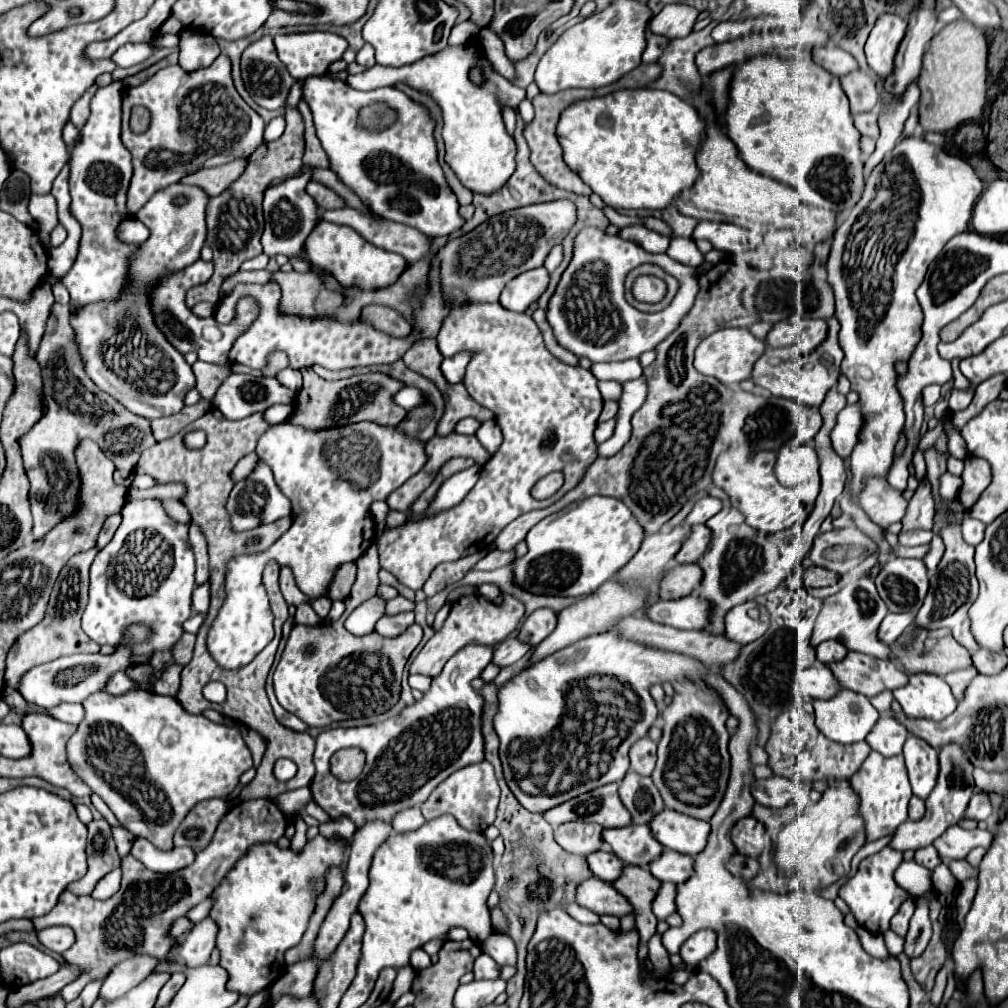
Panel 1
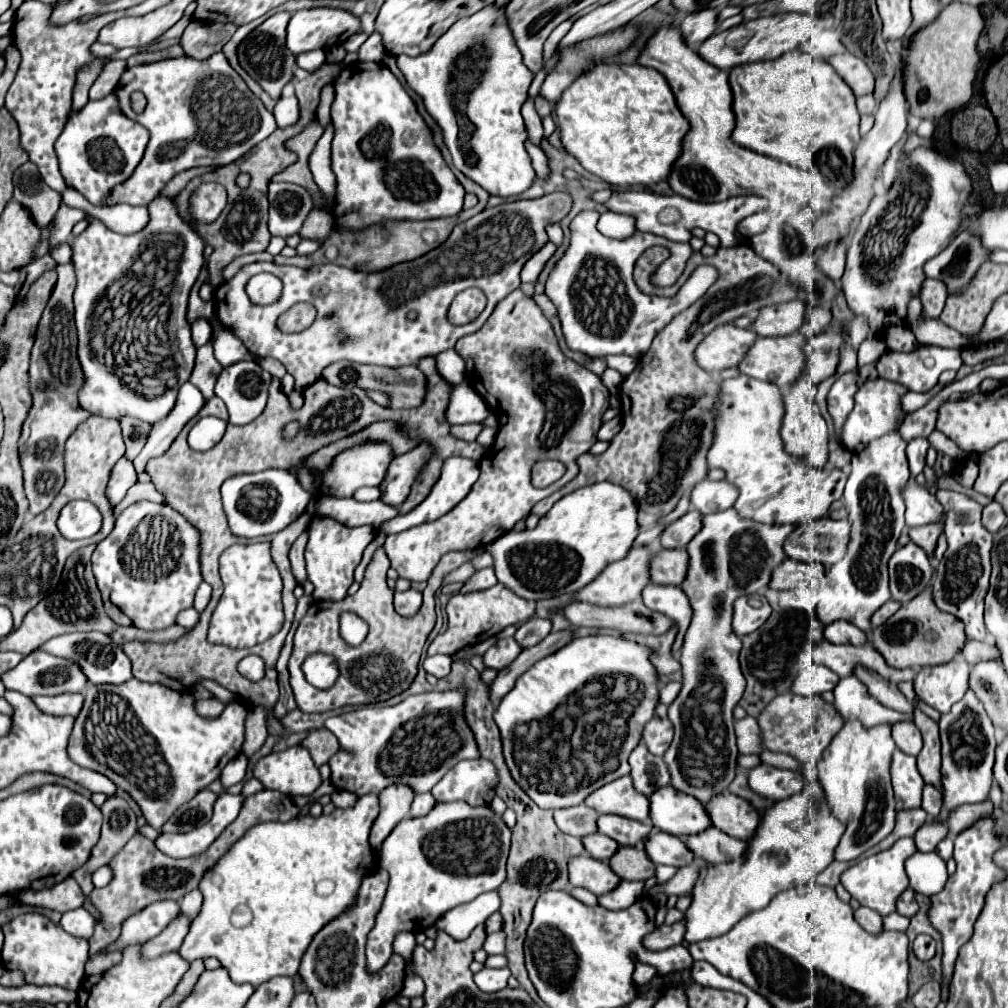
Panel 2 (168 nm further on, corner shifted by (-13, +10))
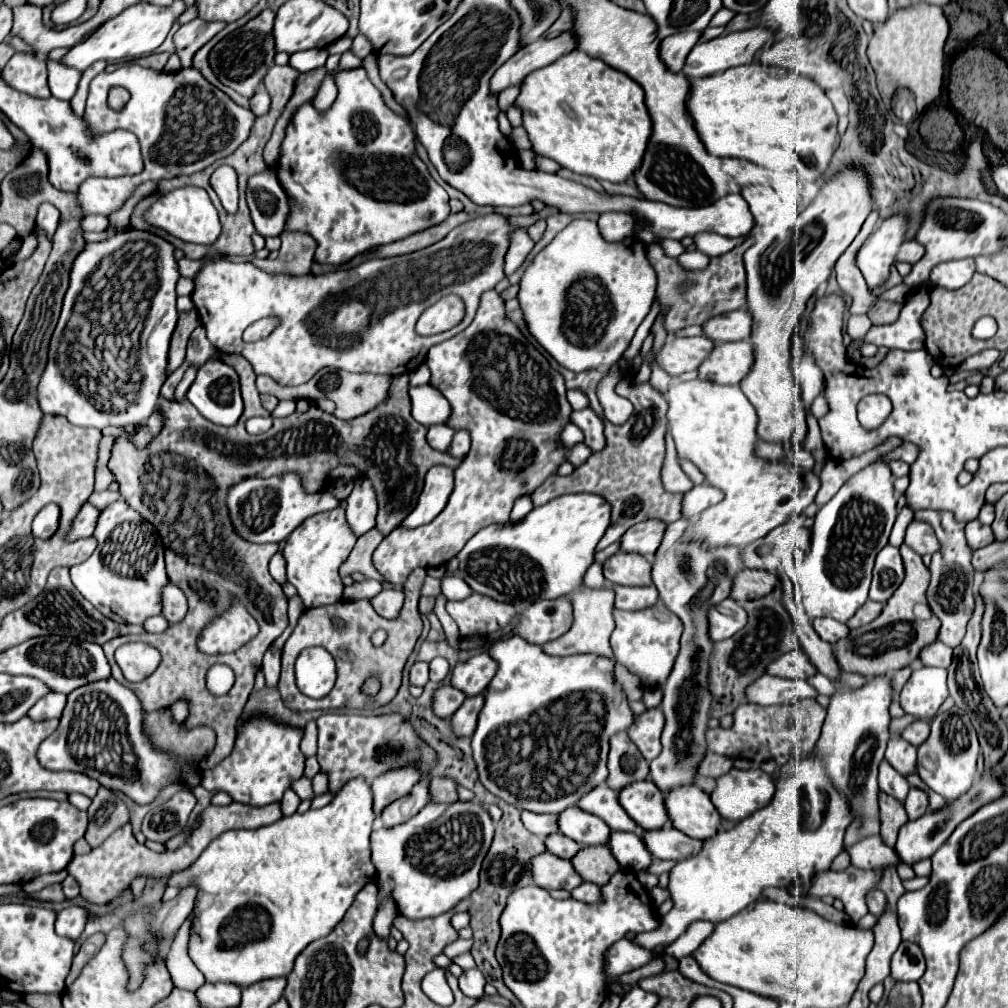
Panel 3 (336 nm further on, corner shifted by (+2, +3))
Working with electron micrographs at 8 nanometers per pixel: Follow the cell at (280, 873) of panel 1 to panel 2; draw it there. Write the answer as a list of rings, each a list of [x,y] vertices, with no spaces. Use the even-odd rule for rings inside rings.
[[[365,794],[365,796],[359,796],[357,802],[351,808],[335,808],[331,814],[321,814],[317,818],[305,814],[305,816],[293,818],[291,822],[261,822],[261,824],[255,824],[253,828],[249,828],[245,832],[245,836],[241,836],[239,842],[235,842],[227,850],[227,854],[223,854],[223,858],[219,858],[219,862],[215,862],[211,866],[211,870],[207,870],[203,874],[203,878],[199,882],[199,890],[203,894],[203,906],[201,906],[201,912],[197,914],[197,918],[191,922],[191,930],[185,936],[185,942],[179,948],[179,954],[183,954],[183,958],[187,958],[189,962],[193,962],[197,958],[209,958],[209,956],[219,956],[221,954],[221,966],[225,970],[229,970],[231,980],[237,982],[237,984],[247,982],[247,984],[251,984],[255,988],[261,986],[263,982],[269,982],[275,976],[295,976],[297,970],[299,970],[301,958],[303,958],[307,946],[311,944],[313,936],[325,924],[329,924],[331,920],[335,920],[337,916],[347,912],[357,900],[357,890],[359,890],[363,878],[373,874],[375,870],[379,870],[379,858],[377,858],[375,850],[369,844],[369,832],[371,832],[371,826],[375,822],[375,818],[379,816],[379,810],[381,810],[381,806],[379,806],[377,794]]]

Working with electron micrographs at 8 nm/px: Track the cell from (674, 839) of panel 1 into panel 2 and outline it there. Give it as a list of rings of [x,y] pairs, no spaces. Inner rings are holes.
[[[671,784],[649,796],[649,818],[655,828],[679,838],[699,834],[699,830],[711,826],[703,804],[683,792],[677,792]]]

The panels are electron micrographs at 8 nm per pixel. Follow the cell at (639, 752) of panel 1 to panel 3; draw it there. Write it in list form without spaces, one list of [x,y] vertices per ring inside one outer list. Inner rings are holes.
[[[648,709],[628,729],[628,737],[638,747],[638,751],[644,755],[646,761],[652,761],[662,749],[660,745],[662,727],[664,727],[662,709]]]

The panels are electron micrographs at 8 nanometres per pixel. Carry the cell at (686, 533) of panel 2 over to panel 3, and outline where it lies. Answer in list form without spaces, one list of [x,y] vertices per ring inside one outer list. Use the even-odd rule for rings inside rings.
[[[644,521],[640,525],[634,525],[632,529],[628,529],[628,533],[624,533],[624,537],[620,539],[622,549],[628,553],[656,553],[660,547],[660,541],[664,539],[664,523],[662,521]]]

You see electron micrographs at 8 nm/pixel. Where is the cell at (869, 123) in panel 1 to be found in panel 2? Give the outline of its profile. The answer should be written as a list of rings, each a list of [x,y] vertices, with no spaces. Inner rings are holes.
[[[865,94],[865,96],[857,96],[857,110],[859,114],[871,114],[875,110],[877,102],[873,98],[873,94]]]

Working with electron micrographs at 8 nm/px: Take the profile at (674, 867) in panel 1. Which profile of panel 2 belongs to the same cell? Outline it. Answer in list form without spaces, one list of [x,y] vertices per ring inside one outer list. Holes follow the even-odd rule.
[[[653,832],[645,838],[645,852],[653,864],[667,864],[667,866],[687,866],[693,862],[691,850],[683,846],[683,840],[667,834],[667,832]]]

